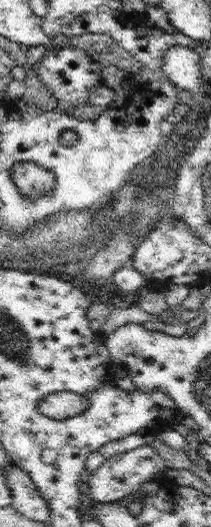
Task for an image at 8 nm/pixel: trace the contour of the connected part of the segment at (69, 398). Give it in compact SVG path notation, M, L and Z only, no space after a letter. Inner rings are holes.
M58 391L43 396L37 404L36 410L51 419L62 419L77 416L88 406L86 397L72 391Z

